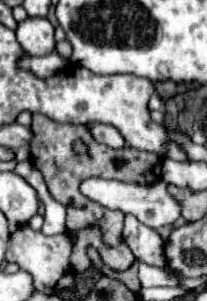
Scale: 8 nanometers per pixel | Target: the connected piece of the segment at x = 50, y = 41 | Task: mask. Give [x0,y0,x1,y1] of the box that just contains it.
[16,18,54,56]

